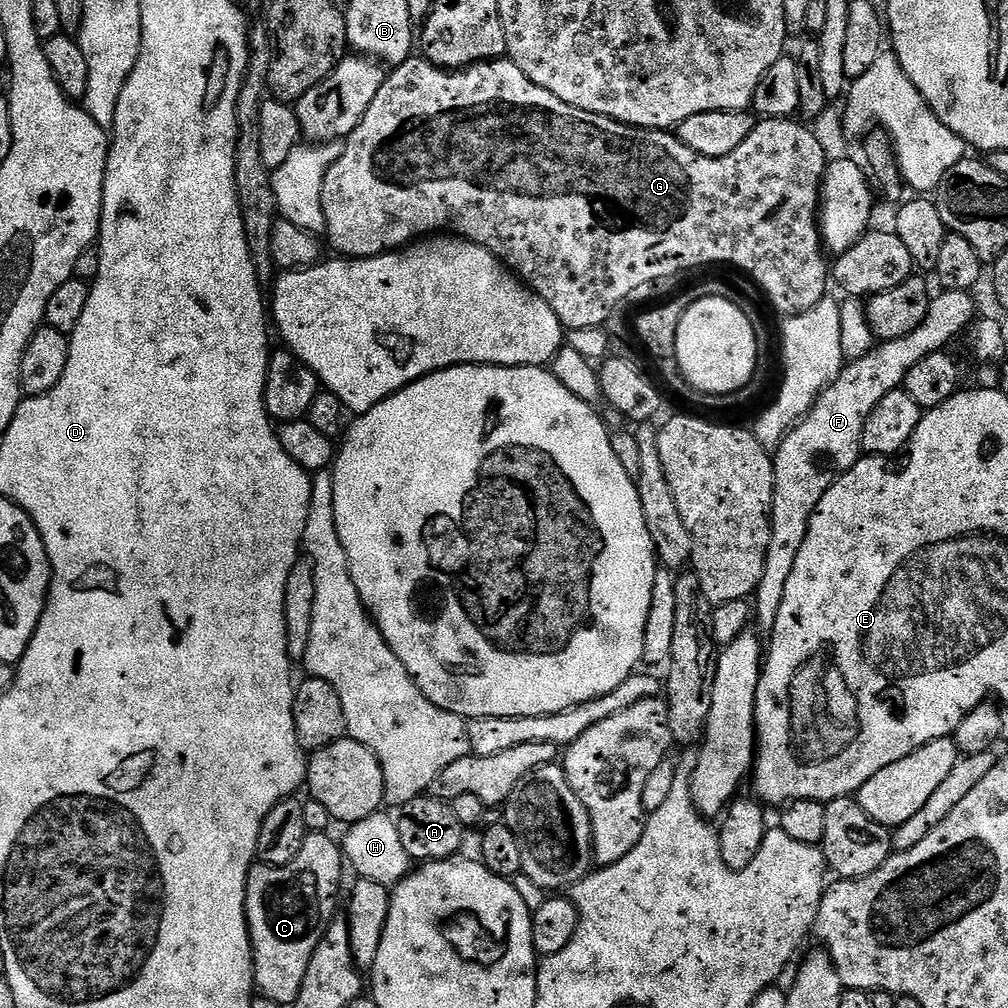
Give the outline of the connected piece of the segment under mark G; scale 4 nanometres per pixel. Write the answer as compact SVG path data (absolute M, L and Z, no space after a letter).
M410 58L406 62L395 65L385 75L382 90L378 90L378 94L374 98L374 102L370 102L370 110L366 110L366 114L362 118L362 122L356 127L351 134L343 141L344 149L338 158L338 162L334 162L334 166L330 166L330 170L326 174L326 178L322 182L322 214L326 218L326 240L337 248L339 255L344 258L359 258L362 256L381 256L383 252L391 252L399 250L415 241L417 238L427 237L429 234L455 234L463 240L474 242L478 246L482 246L486 250L490 250L490 254L500 257L506 267L511 268L531 291L538 293L542 299L550 306L550 310L554 310L554 314L558 314L561 324L565 329L571 330L575 328L604 328L611 318L612 311L623 302L627 296L632 296L636 292L636 288L644 288L647 284L652 284L655 280L660 280L663 276L676 276L679 272L684 272L687 268L696 268L699 264L733 264L736 268L741 268L744 272L749 272L756 279L756 284L762 291L768 295L768 300L777 308L778 311L784 312L785 317L797 316L806 310L810 310L810 306L817 304L830 288L830 260L826 255L826 249L820 239L820 225L818 223L818 213L820 211L820 185L824 182L824 169L826 167L826 159L824 160L824 144L811 132L803 123L795 124L795 119L786 120L770 120L761 119L759 123L752 129L752 133L746 138L746 142L742 142L742 146L738 146L738 150L730 150L730 154L726 154L722 158L710 158L709 156L699 156L694 150L690 150L690 146L686 146L680 141L679 135L673 134L668 130L657 130L654 128L635 128L629 124L624 124L620 120L611 120L608 116L602 114L590 114L586 110L578 110L574 106L570 106L566 102L562 102L562 98L554 98L554 94L550 94L550 90L542 90L542 86L538 86L534 82L530 82L530 78L526 78L526 74L522 74L522 70L518 70L518 66L507 58L497 58L495 60L486 60L478 64L470 64L466 68L459 70L449 70L447 68L437 68L436 65L430 63L429 60L423 58Z

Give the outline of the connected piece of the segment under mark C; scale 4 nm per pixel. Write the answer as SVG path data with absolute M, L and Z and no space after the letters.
M313 832L302 842L302 850L290 861L286 866L275 868L269 864L253 863L252 869L248 871L248 881L246 882L246 918L248 919L248 937L252 943L252 978L254 988L259 995L266 997L267 1000L278 1002L282 1006L292 1005L298 998L298 994L302 990L302 978L306 978L306 966L310 962L310 958L314 954L314 950L318 946L318 942L322 942L322 934L327 930L330 923L337 915L336 912L336 895L340 892L340 879L346 873L346 861L342 855L342 848L339 843L336 844L331 840L331 835L323 832Z

